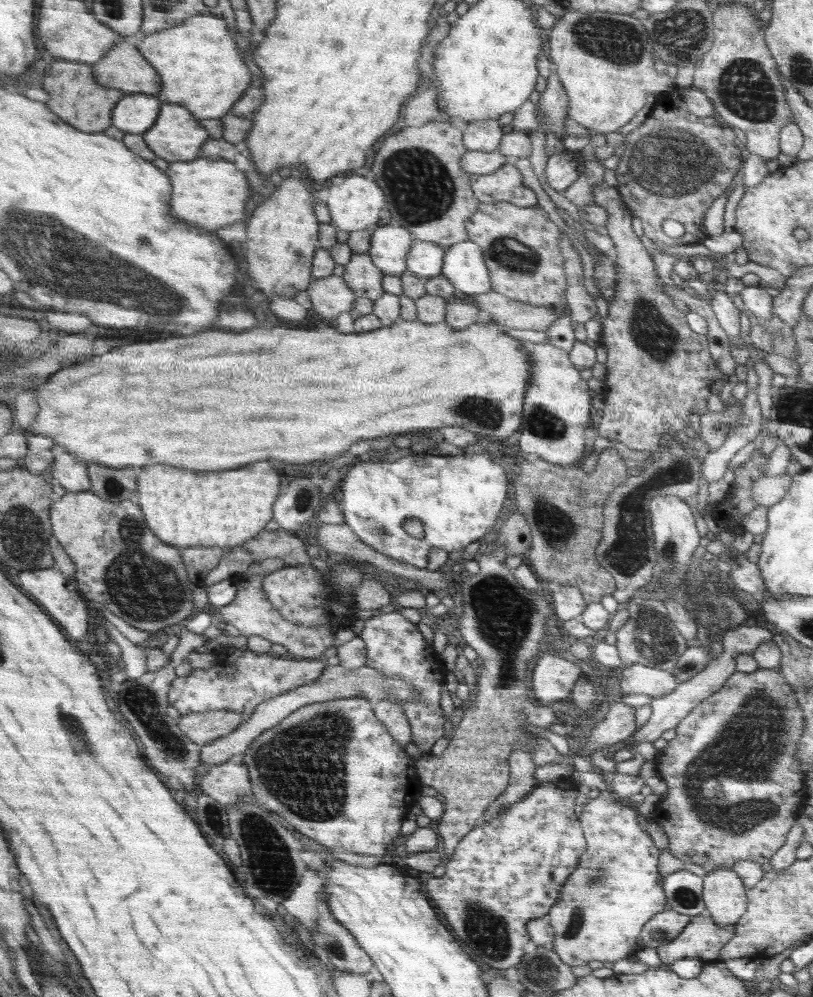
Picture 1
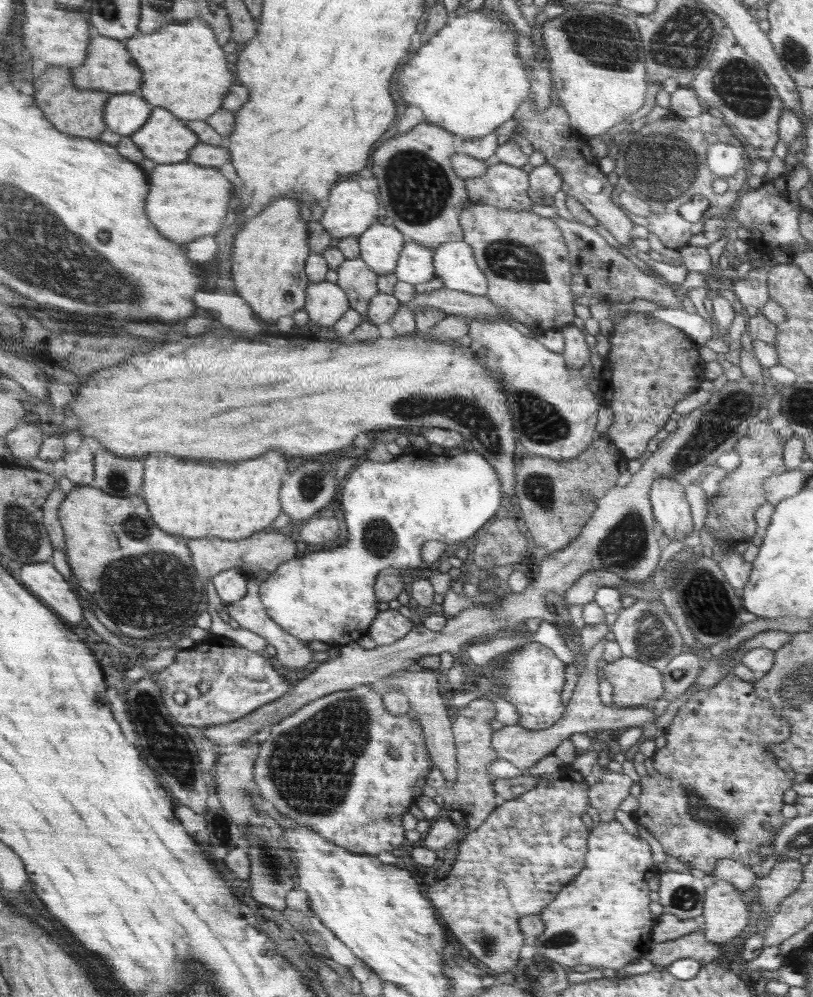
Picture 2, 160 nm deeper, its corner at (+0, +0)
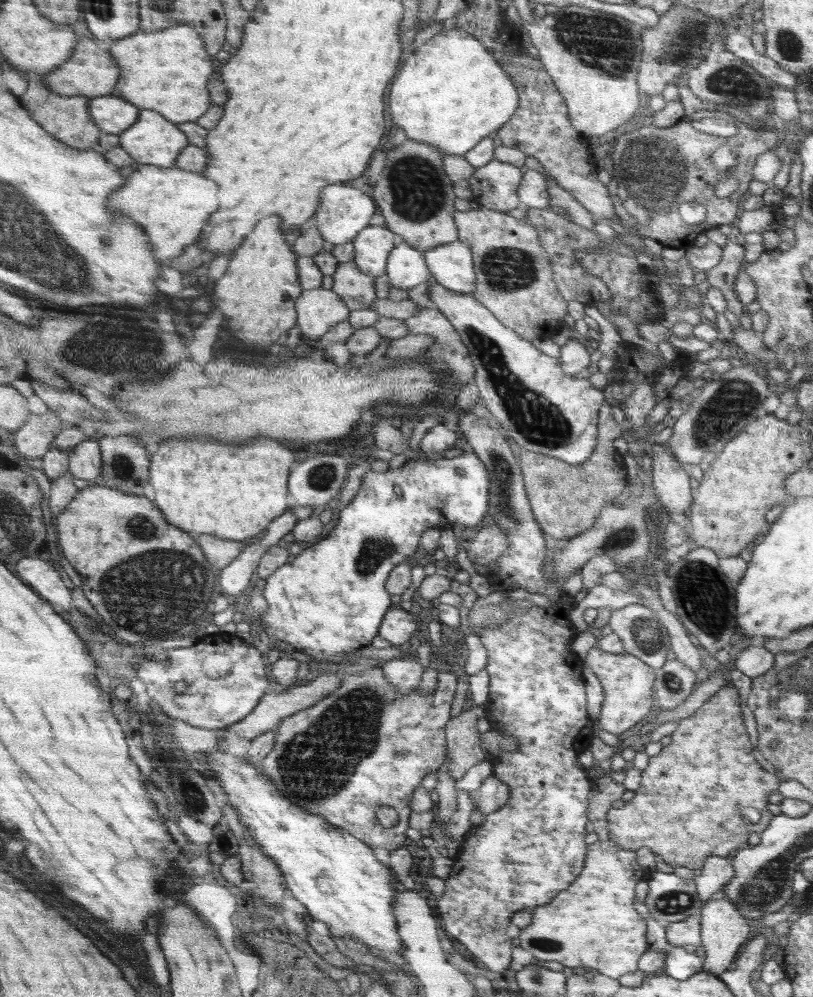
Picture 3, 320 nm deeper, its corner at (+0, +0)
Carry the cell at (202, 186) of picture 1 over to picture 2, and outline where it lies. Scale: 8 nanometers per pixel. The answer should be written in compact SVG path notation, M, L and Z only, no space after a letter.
M191 160L176 164L157 164L149 174L152 184L147 196L146 213L152 224L168 236L168 240L176 240L180 244L198 240L200 236L214 234L226 214L228 214L228 198L232 194L232 184L213 167L200 167Z

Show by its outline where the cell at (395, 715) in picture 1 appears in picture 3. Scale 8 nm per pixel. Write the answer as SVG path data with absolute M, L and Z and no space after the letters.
M406 652L402 658L394 658L392 661L383 663L381 669L387 681L403 695L416 690L425 671L418 656L412 652Z

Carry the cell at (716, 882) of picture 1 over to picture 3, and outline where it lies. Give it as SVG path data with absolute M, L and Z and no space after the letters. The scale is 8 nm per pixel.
M721 893L711 897L701 908L701 945L706 952L702 971L710 972L719 976L726 972L734 958L737 958L740 946L748 940L750 926L746 924L742 912L739 912L738 905Z

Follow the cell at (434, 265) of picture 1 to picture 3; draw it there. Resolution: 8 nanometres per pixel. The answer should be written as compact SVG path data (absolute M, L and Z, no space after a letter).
M405 242L398 244L387 260L386 275L391 286L408 290L431 280L433 276L426 262L424 251Z

